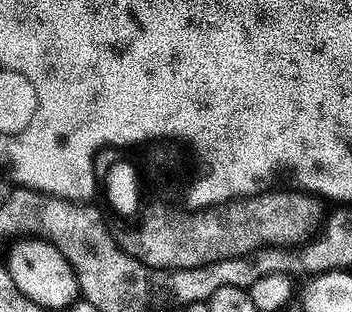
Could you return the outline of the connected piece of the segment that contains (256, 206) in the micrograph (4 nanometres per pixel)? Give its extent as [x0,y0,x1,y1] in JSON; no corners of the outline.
[116,187,324,269]

